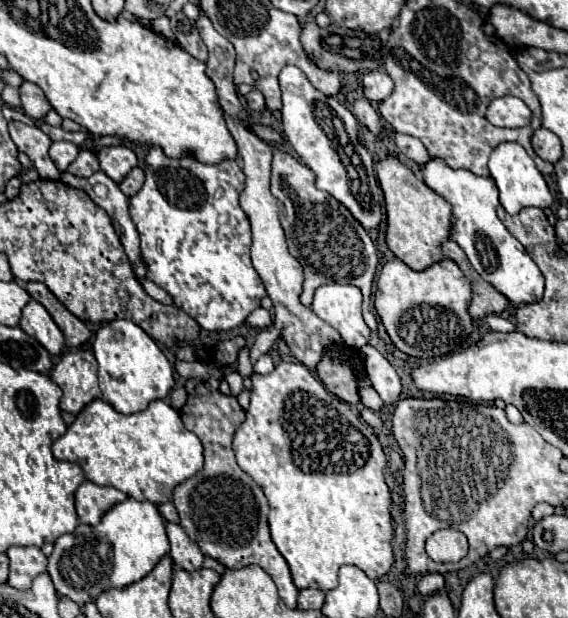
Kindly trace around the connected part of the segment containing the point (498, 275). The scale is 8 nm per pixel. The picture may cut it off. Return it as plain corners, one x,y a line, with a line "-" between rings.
430,160
420,168
424,182
452,204
450,238
466,252
472,268
512,304
534,304
542,298
544,276
524,246
506,230
496,216
498,188
492,178
480,178
468,170
452,170
444,160

